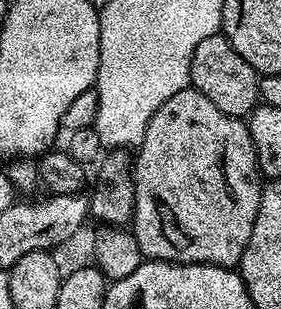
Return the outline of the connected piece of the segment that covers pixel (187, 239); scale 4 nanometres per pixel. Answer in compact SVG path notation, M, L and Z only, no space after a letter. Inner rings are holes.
M192 86L180 90L180 94L172 94L172 98L168 98L168 102L164 102L164 106L160 106L160 110L152 114L148 122L148 130L144 130L142 143L137 145L136 155L132 160L132 171L134 174L132 233L146 260L169 260L172 264L215 264L221 268L234 268L241 265L242 255L248 246L248 238L252 238L252 226L256 226L256 214L260 210L264 177L258 170L258 159L249 127L239 117L224 114Z

